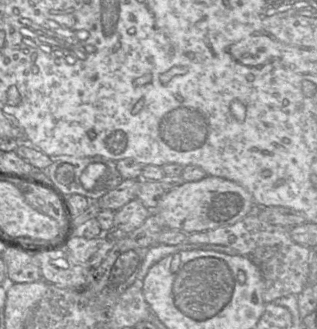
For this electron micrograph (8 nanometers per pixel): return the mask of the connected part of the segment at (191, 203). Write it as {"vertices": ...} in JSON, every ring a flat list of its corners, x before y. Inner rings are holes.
{"vertices":[[207,175,198,181,184,181,166,191,152,212,157,214,163,228,194,233,234,224,255,208,251,193,243,186,222,177]]}

